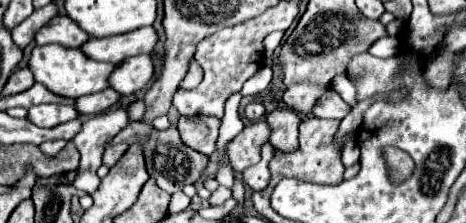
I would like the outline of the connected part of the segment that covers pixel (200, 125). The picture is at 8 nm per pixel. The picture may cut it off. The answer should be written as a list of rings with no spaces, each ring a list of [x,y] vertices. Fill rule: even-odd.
[[[205,115],[197,117],[197,119],[179,117],[179,121],[177,121],[177,129],[181,133],[183,143],[205,155],[215,153],[219,125],[221,125],[219,117],[205,117]]]

